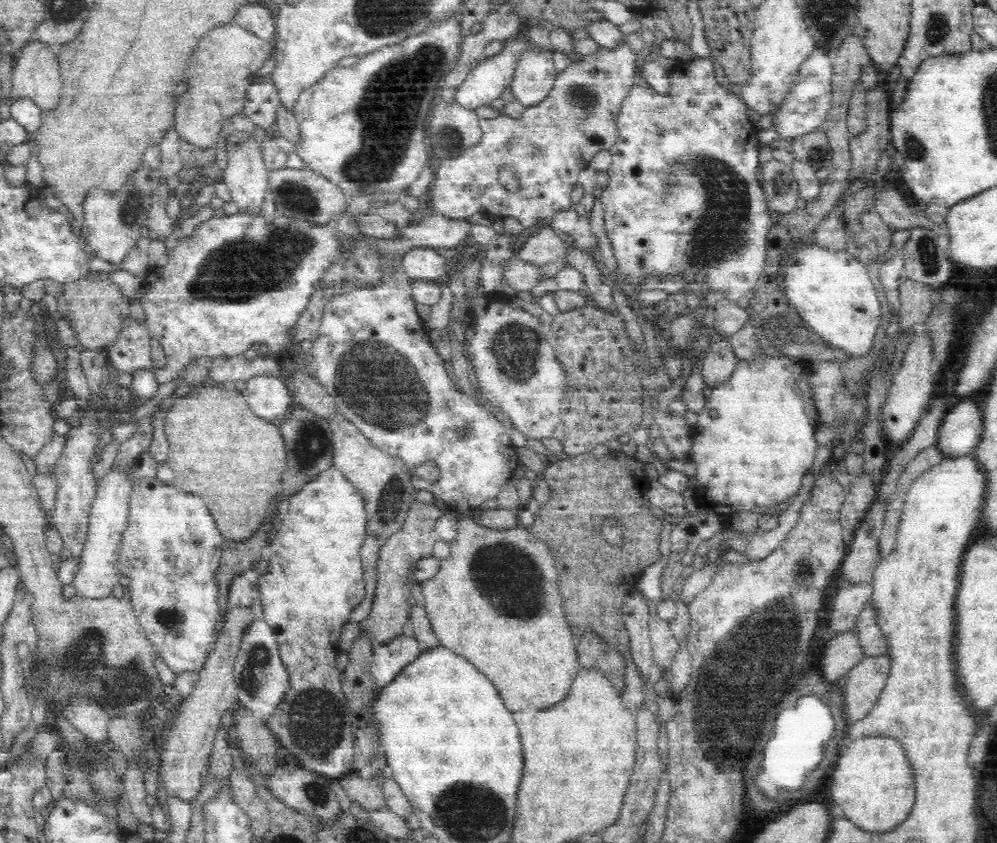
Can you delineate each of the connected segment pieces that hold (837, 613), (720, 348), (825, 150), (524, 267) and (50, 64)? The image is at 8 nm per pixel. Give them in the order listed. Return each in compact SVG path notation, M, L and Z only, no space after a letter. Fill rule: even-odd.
M871 584L844 587L836 591L830 622L826 628L828 638L852 632L858 613L867 604L870 592L872 592Z
M712 335L709 353L702 364L702 382L706 388L716 389L734 369L737 359L732 356L731 347L724 336Z
M823 128L806 132L795 139L788 150L796 157L812 164L816 170L824 167L826 161L830 161L831 145Z
M516 259L505 272L505 278L516 291L532 290L546 277L555 277L558 272L547 272L543 266Z
M38 38L21 48L11 74L14 96L26 96L42 108L54 108L60 102L63 87L63 72L55 47L50 47Z

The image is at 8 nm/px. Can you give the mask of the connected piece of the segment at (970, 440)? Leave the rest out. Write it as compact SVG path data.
M972 401L952 407L936 430L934 448L940 458L955 459L968 455L978 442L980 412Z

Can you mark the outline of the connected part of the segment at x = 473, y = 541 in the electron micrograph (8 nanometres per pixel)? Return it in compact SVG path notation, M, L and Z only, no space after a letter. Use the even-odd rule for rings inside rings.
M472 511L456 512L454 515L457 524L457 535L452 542L449 542L450 552L448 556L438 559L438 568L430 578L422 580L421 590L425 597L424 608L433 626L434 632L439 638L440 644L451 648L454 652L466 656L468 660L472 660L472 664L476 664L500 690L504 702L508 704L510 710L520 710L532 702L538 700L538 704L550 706L558 700L562 700L568 692L568 684L572 682L572 676L576 674L576 668L580 666L577 650L574 648L576 634L574 634L571 624L567 619L566 611L564 611L563 598L560 594L560 586L558 586L558 574L554 568L554 558L548 548L548 544L544 544L528 527L517 525L512 528L488 528L482 523L474 522Z

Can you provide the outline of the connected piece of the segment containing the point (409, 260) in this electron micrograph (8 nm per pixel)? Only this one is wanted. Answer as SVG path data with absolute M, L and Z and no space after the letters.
M435 248L410 251L402 260L402 270L412 278L439 281L447 275L449 264Z

